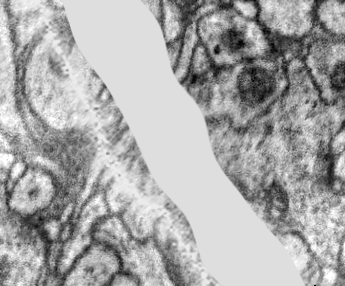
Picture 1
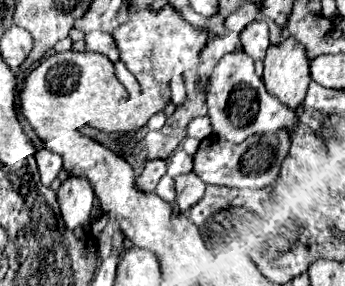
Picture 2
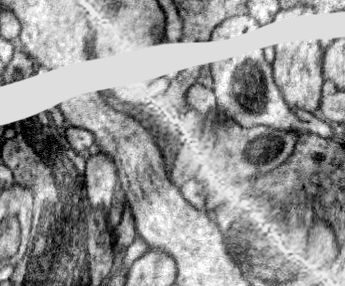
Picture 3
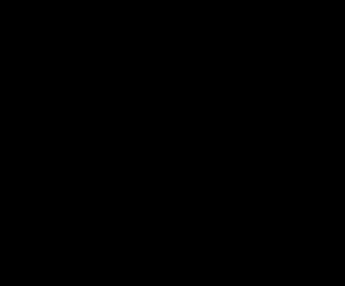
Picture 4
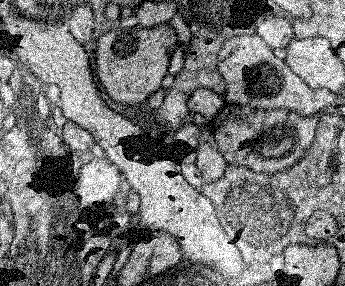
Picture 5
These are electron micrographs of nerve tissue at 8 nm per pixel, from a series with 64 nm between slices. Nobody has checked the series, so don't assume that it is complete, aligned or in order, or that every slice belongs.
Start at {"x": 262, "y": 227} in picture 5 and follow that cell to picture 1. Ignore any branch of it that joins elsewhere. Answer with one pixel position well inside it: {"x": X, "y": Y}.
{"x": 282, "y": 161}

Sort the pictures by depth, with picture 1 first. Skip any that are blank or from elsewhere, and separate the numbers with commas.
1, 2, 3, 5

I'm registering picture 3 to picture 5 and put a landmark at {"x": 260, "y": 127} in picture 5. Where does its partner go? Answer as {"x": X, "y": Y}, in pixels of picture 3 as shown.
{"x": 244, "y": 138}

